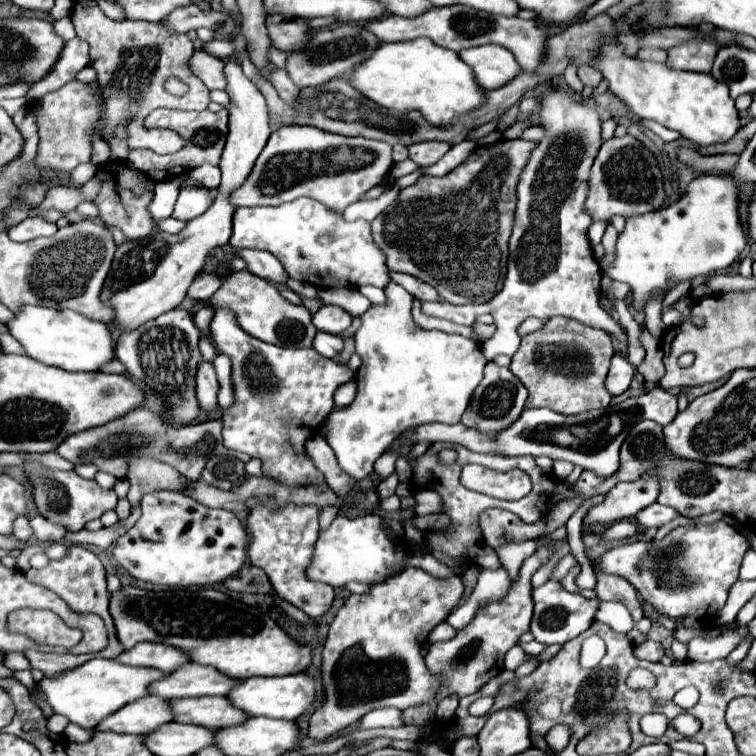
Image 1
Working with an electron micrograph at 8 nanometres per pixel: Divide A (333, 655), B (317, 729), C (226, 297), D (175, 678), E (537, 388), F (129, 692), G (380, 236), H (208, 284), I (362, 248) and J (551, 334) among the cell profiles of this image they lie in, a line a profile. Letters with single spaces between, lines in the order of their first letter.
A B
C
D
E J
F
G
H
I

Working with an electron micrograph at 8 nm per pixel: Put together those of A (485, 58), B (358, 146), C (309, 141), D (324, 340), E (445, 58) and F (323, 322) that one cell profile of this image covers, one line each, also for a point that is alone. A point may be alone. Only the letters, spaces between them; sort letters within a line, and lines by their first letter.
A
B C
D
E
F

